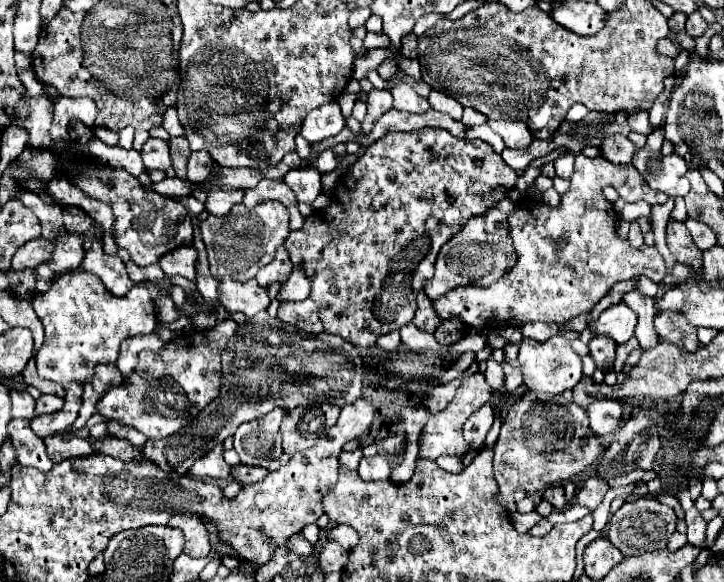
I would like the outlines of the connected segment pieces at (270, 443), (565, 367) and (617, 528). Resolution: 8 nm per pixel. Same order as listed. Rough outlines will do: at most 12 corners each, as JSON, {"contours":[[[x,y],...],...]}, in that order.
{"contours":[[[287,408],[259,416],[233,436],[241,464],[283,454]],[[567,340],[519,348],[523,384],[533,392],[573,388],[581,356]],[[655,498],[623,504],[607,538],[625,554],[667,548],[677,514]]]}

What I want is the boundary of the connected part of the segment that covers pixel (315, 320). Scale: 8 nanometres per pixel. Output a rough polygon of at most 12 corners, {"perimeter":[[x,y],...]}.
{"perimeter":[[309,298],[281,302],[277,316],[307,334],[323,332]]}

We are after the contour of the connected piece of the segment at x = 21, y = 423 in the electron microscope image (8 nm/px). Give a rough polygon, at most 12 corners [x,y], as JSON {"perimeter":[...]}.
{"perimeter":[[29,420],[9,422],[9,440],[21,466],[49,472],[53,462]]}

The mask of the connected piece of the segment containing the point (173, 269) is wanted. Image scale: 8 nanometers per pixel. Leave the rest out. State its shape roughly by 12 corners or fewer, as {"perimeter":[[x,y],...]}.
{"perimeter":[[175,248],[161,256],[159,266],[167,276],[195,282],[197,250]]}

